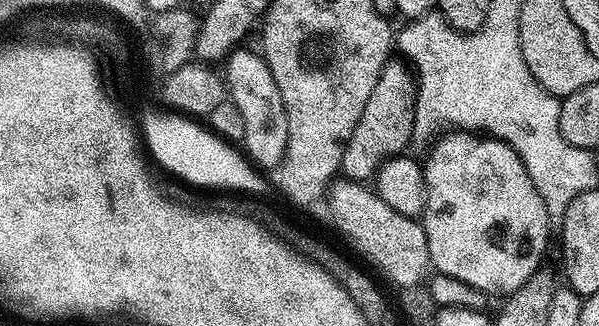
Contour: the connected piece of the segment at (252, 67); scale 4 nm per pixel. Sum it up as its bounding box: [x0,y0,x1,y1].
[223,47,288,170]

